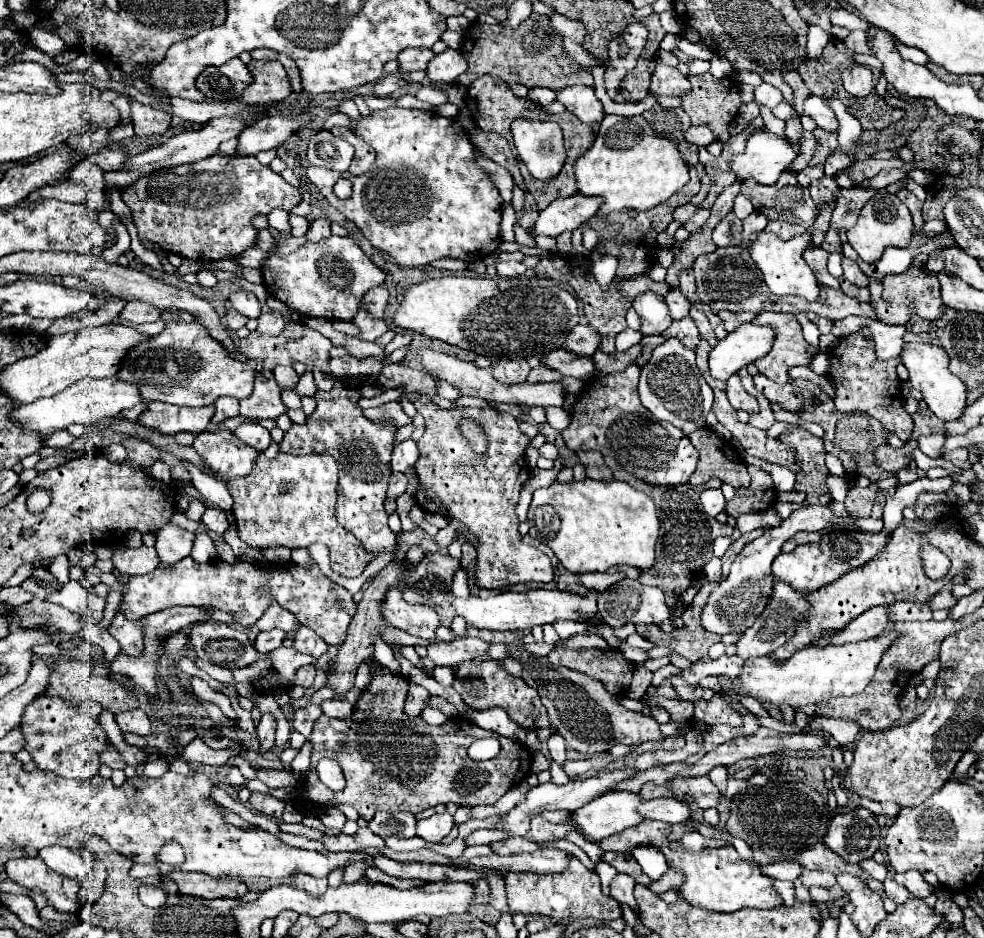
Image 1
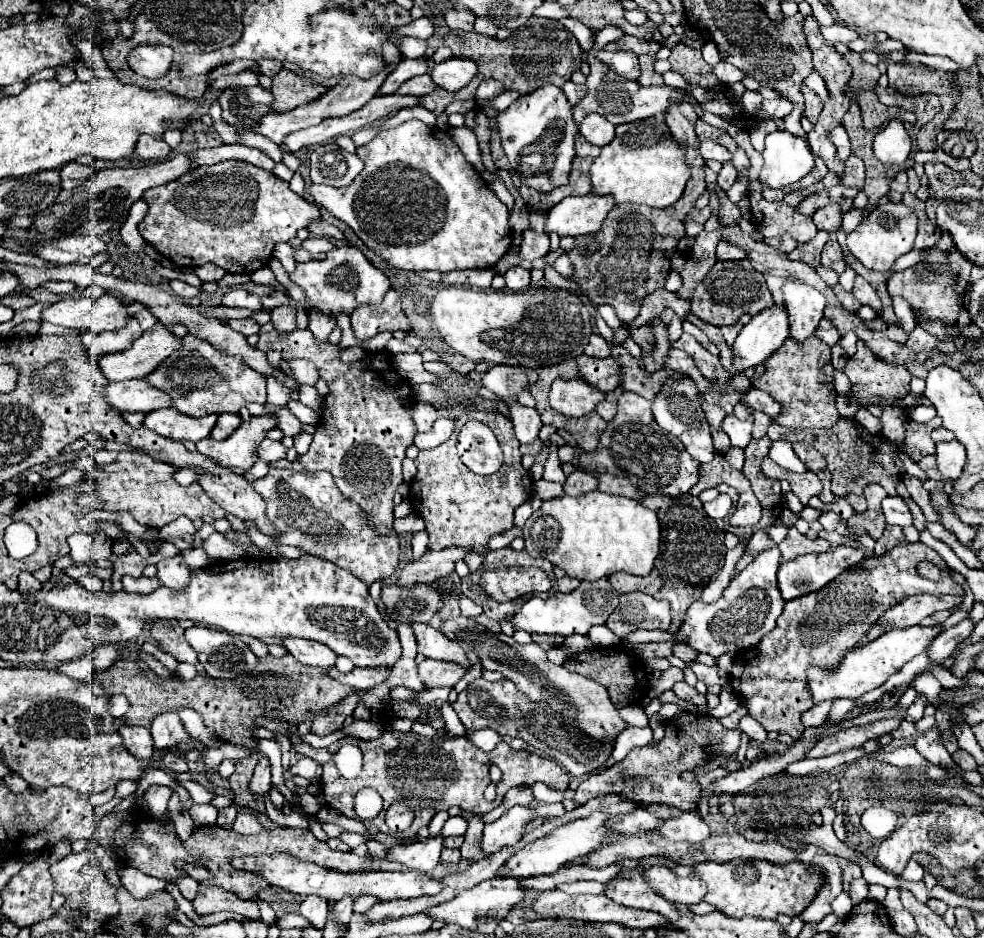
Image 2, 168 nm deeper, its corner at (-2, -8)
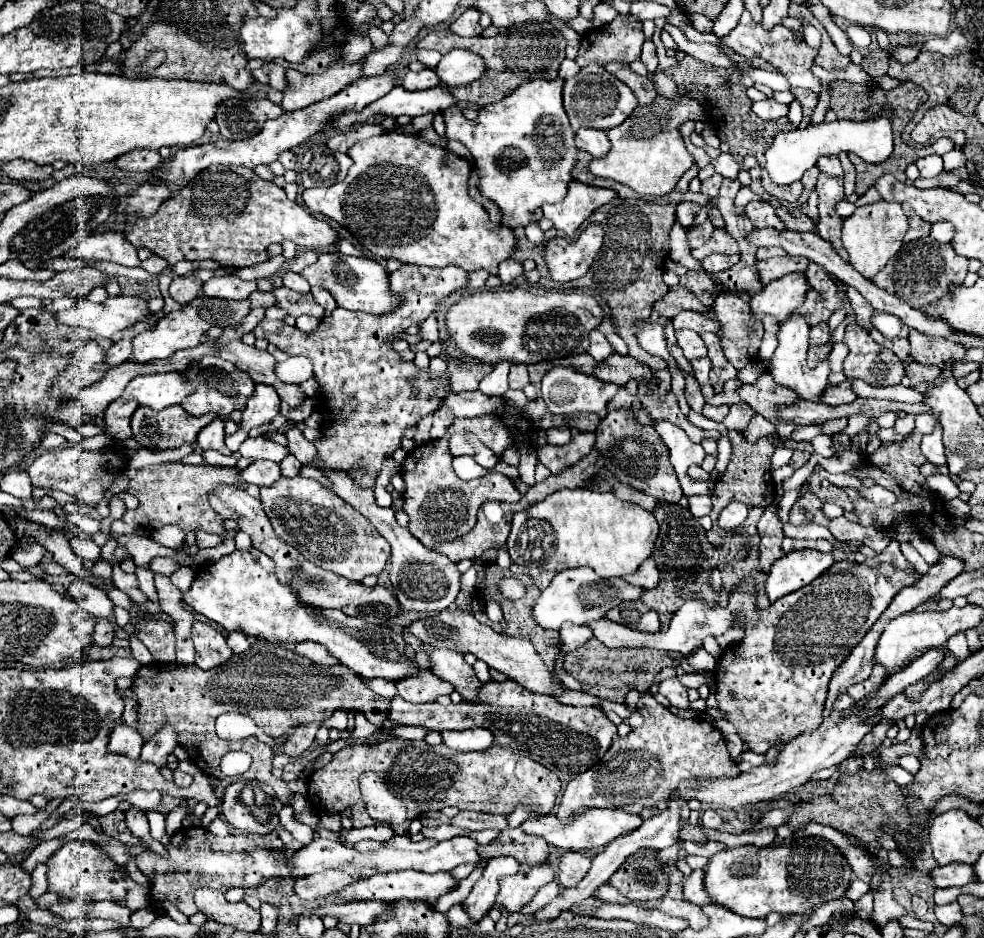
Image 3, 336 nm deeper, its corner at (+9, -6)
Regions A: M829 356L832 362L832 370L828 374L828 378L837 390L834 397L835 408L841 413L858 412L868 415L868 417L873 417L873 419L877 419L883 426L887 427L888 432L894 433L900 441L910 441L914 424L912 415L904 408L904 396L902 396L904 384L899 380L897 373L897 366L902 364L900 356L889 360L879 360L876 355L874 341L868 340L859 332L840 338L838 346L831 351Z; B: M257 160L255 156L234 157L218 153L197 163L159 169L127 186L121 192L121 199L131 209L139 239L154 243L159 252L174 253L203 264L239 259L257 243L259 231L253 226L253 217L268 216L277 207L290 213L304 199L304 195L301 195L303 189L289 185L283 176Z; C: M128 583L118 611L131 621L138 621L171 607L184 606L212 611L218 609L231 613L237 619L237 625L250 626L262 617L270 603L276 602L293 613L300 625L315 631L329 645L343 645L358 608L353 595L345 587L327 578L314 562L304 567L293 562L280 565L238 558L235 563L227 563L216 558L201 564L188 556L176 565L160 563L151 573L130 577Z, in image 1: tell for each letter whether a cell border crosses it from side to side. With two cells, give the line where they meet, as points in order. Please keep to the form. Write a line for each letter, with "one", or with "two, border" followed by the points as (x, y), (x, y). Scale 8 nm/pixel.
A: one
B: one
C: one

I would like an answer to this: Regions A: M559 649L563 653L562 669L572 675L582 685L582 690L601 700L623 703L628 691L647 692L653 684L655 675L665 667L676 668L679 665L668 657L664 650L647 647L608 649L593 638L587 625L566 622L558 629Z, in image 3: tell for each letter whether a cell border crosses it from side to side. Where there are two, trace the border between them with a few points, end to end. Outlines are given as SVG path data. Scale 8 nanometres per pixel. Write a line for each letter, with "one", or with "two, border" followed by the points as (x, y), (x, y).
A: two, border (592, 638), (589, 638), (577, 648), (563, 653)

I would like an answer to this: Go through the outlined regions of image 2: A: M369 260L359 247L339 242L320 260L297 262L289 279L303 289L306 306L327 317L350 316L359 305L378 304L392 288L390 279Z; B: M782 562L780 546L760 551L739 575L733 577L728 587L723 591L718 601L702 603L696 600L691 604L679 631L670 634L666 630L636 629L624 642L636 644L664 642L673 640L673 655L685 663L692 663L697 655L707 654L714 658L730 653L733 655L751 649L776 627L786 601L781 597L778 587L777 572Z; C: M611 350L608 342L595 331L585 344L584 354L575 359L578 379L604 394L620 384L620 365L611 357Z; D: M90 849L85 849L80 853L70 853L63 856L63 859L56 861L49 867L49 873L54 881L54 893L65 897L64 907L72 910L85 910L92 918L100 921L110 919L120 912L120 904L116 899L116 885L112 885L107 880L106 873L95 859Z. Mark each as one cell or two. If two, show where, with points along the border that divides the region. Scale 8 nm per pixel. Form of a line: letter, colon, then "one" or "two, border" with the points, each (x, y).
A: one
B: two, border (675, 641), (689, 644), (699, 652)
C: two, border (583, 354), (593, 357), (610, 356)
D: one

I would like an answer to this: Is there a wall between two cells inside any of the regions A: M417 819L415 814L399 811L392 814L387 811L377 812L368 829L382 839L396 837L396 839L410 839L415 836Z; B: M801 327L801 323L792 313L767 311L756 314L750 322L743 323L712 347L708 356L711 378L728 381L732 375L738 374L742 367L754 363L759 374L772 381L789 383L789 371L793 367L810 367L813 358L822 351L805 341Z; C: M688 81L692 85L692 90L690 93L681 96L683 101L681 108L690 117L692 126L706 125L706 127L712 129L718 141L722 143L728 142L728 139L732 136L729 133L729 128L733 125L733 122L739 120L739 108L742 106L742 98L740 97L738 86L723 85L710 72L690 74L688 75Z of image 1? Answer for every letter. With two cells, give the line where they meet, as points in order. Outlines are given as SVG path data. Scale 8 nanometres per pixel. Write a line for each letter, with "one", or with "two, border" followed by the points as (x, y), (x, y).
A: one
B: two, border (749, 322), (768, 325), (775, 331), (771, 348), (761, 358), (757, 358), (753, 362)
C: one

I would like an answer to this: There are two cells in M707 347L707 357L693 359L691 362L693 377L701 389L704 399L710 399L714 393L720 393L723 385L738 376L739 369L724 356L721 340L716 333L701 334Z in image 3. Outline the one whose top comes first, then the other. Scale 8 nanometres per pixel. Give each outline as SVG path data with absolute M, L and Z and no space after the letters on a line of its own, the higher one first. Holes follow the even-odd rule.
M706 332L706 334L701 334L701 337L707 347L707 356L711 361L710 385L714 388L715 393L720 393L726 381L738 376L739 369L729 363L724 356L721 340L716 333Z
M707 356L706 358L693 359L691 365L693 370L693 377L695 377L696 381L698 381L702 396L704 399L710 399L710 397L713 397L712 395L715 393L714 388L710 385L710 358Z

